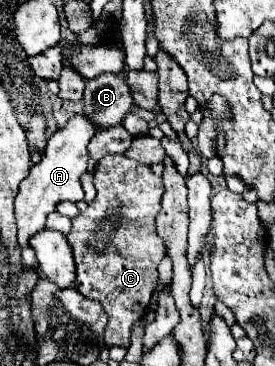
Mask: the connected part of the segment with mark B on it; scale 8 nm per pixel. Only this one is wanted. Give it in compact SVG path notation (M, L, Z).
M124 65L120 73L102 73L86 81L84 113L92 113L92 119L100 121L100 127L120 123L134 105L126 71L130 71L128 65Z

